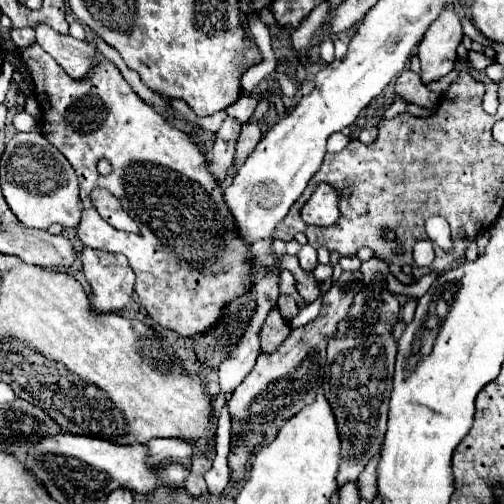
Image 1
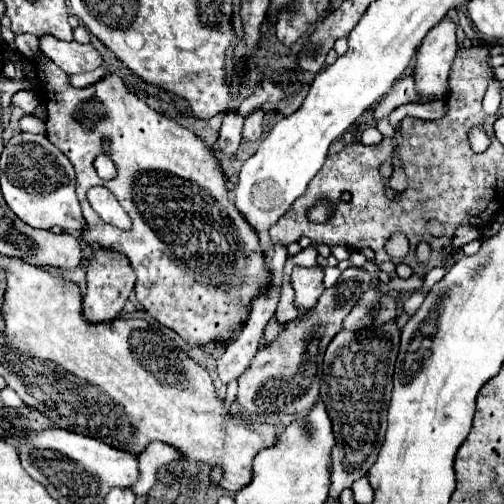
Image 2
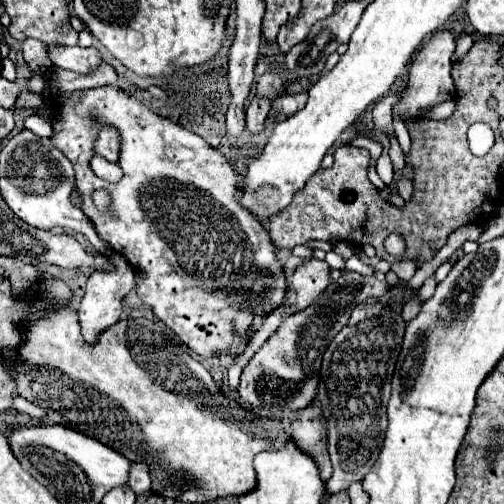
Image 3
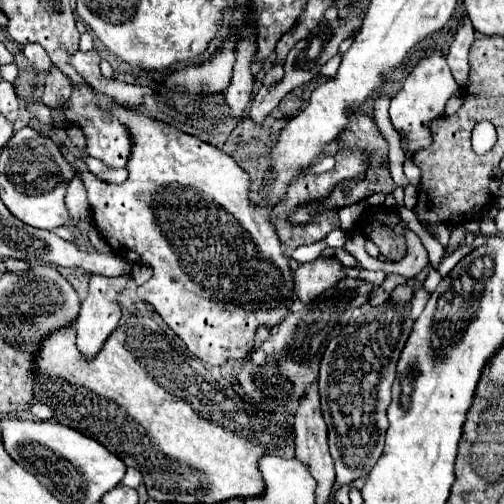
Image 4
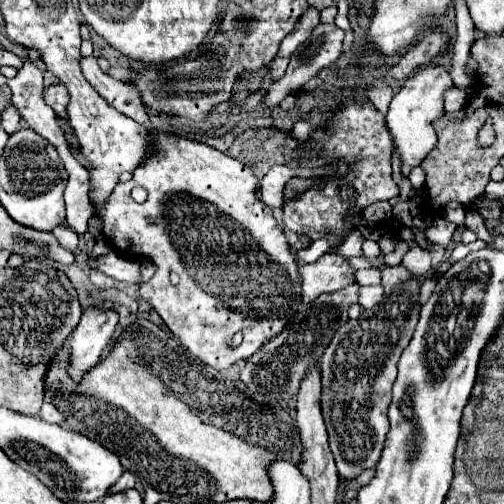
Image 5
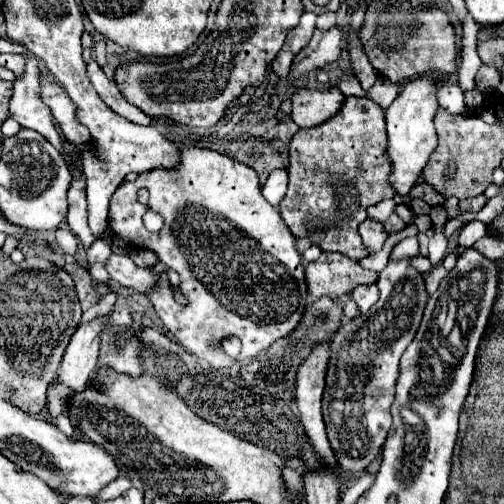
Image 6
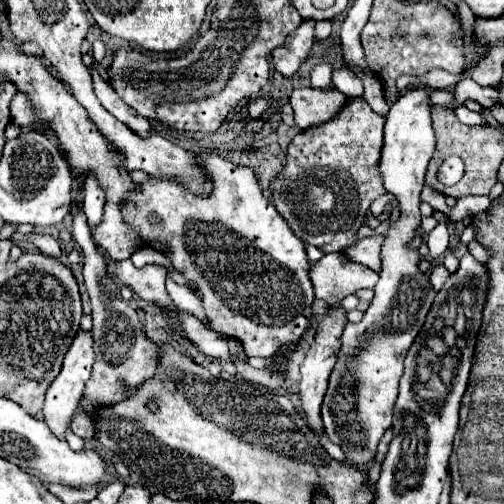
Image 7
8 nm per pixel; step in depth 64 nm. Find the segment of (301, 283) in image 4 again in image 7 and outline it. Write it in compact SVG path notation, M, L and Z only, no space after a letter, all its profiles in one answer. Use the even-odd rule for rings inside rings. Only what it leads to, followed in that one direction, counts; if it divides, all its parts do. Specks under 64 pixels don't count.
M334 252L324 254L312 264L310 280L316 298L322 298L328 306L338 306L348 294L354 294L360 288L374 288L378 272Z

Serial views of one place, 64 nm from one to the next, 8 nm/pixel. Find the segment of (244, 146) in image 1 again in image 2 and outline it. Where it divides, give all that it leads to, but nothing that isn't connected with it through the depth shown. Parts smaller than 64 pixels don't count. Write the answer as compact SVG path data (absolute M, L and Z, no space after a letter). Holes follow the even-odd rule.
M258 108L258 112L252 112L246 122L244 122L244 130L242 130L242 142L256 142L262 136L262 116L264 110Z

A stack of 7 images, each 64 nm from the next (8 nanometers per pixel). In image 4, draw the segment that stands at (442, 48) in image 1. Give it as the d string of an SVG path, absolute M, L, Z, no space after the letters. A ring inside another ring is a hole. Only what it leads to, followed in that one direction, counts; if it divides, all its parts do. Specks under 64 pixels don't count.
M434 48L430 54L422 56L416 66L412 68L412 72L406 76L406 82L402 86L402 90L392 98L390 104L390 120L394 124L394 128L398 130L398 134L404 134L408 138L408 152L414 154L420 148L426 148L430 144L430 130L428 130L428 122L432 118L442 116L444 112L444 104L450 96L454 96L460 90L460 86L456 84L448 62L446 62L446 54L440 48Z

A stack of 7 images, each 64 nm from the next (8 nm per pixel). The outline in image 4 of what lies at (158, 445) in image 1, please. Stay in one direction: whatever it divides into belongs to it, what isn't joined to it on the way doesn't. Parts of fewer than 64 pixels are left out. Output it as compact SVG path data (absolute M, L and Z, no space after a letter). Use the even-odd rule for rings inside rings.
M128 468L126 476L124 476L124 480L122 480L122 484L132 486L132 488L138 488L142 482L144 482L144 480L142 480L142 472L140 472L138 468Z

